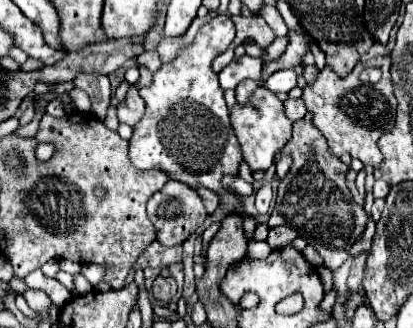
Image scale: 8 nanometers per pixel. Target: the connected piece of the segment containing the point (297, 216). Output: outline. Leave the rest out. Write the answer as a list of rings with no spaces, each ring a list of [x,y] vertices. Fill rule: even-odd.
[[[305,119],[293,123],[293,137],[283,151],[293,157],[293,165],[281,179],[269,227],[289,225],[297,229],[299,235],[319,251],[325,267],[335,271],[347,261],[351,245],[365,231],[369,219],[365,207],[353,201],[353,195],[345,183],[349,165],[345,165],[339,157],[331,157],[331,149],[327,149],[327,139],[323,133],[319,133],[319,129]]]

